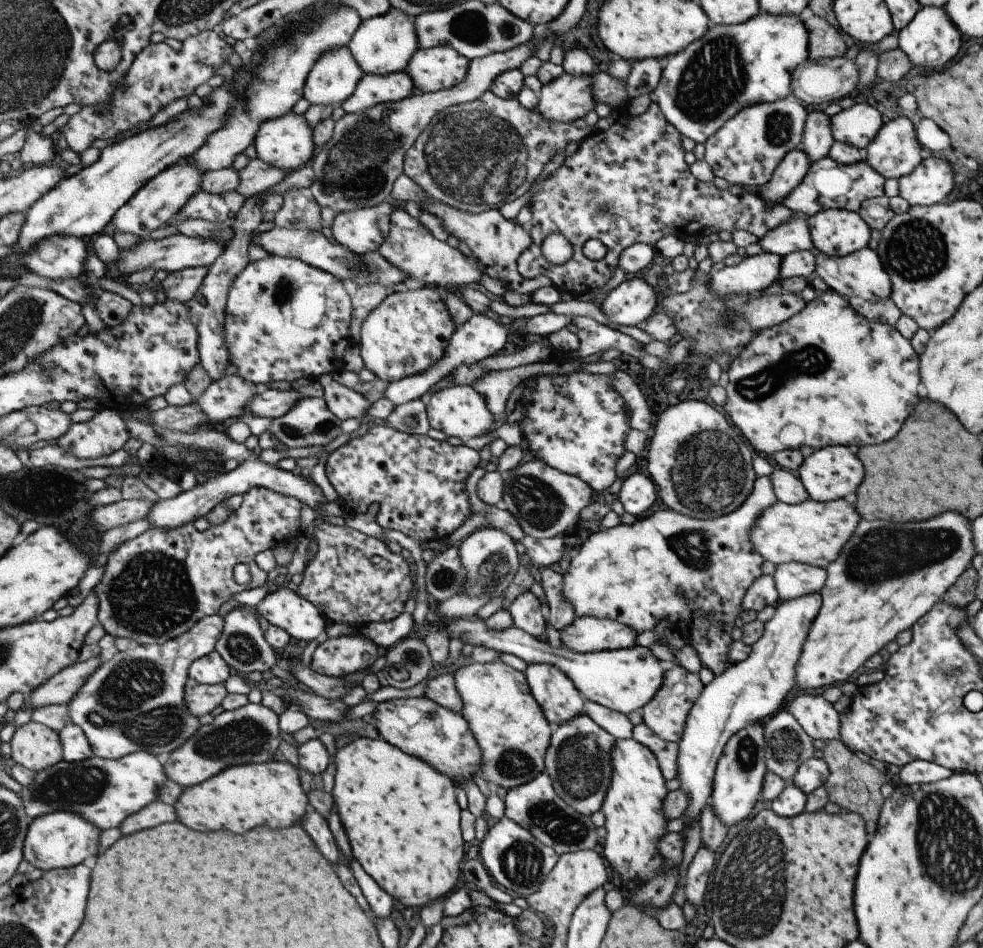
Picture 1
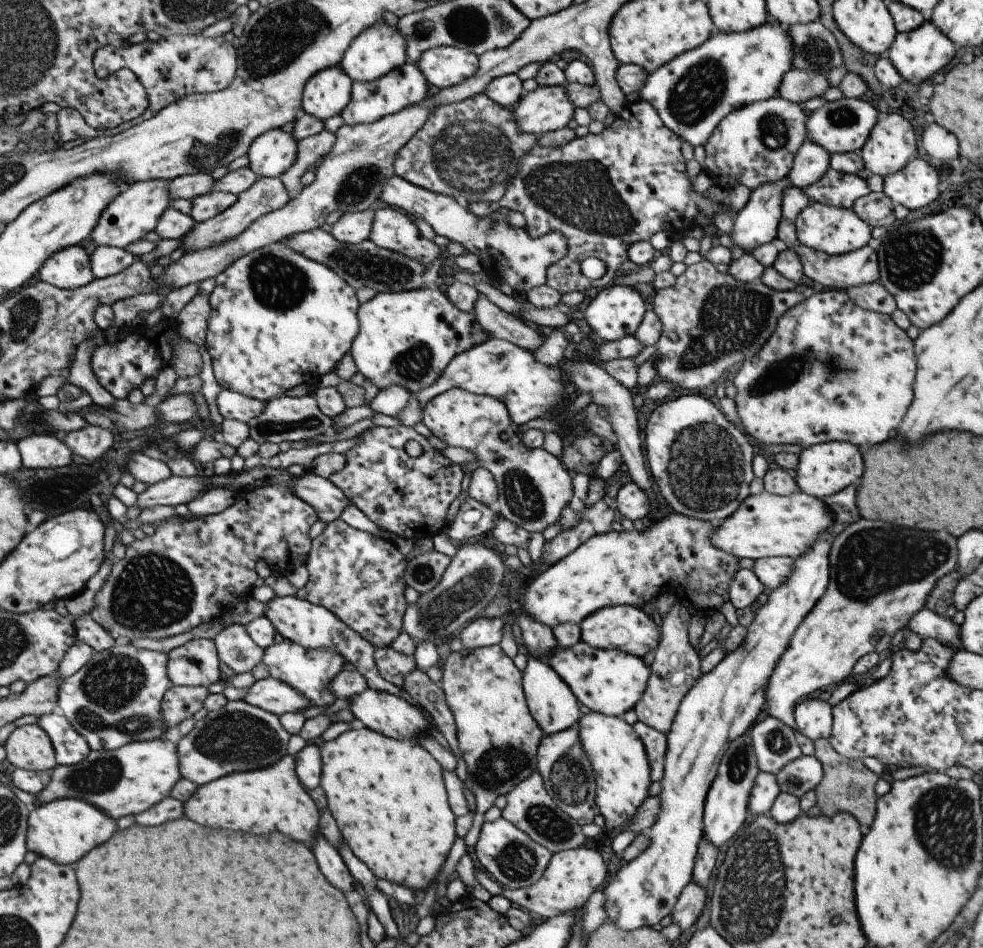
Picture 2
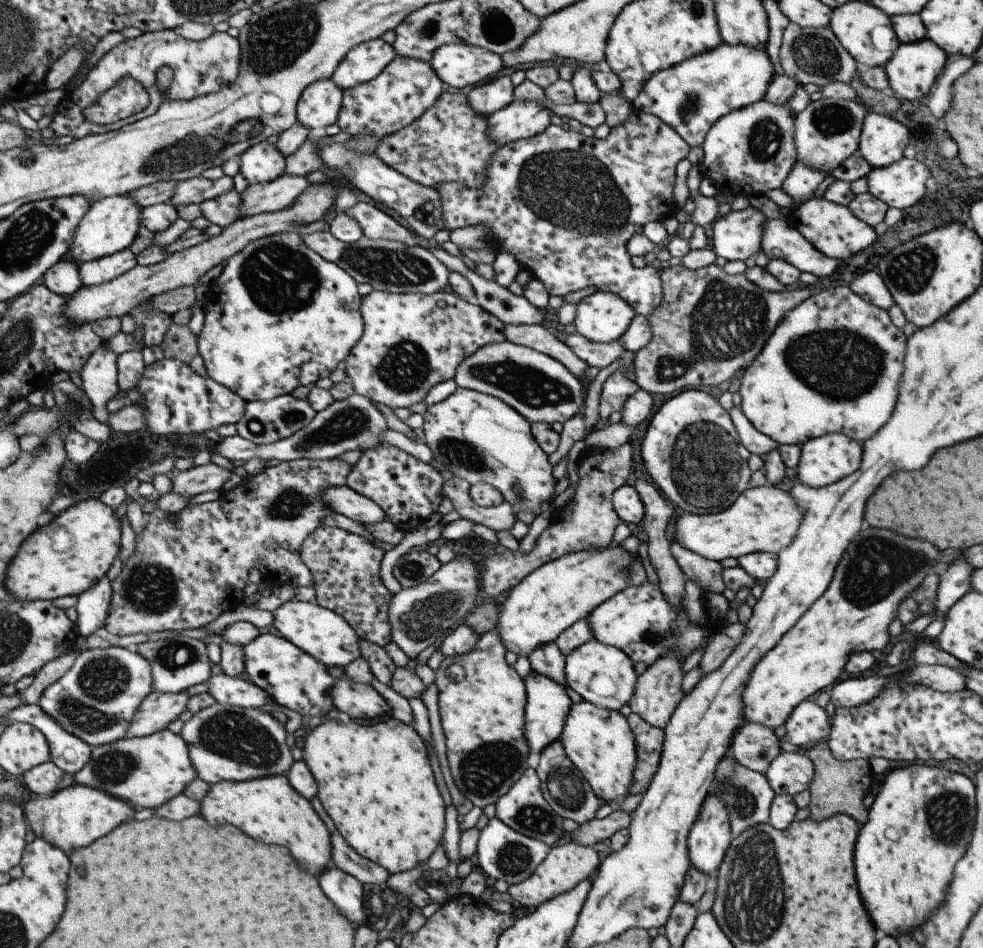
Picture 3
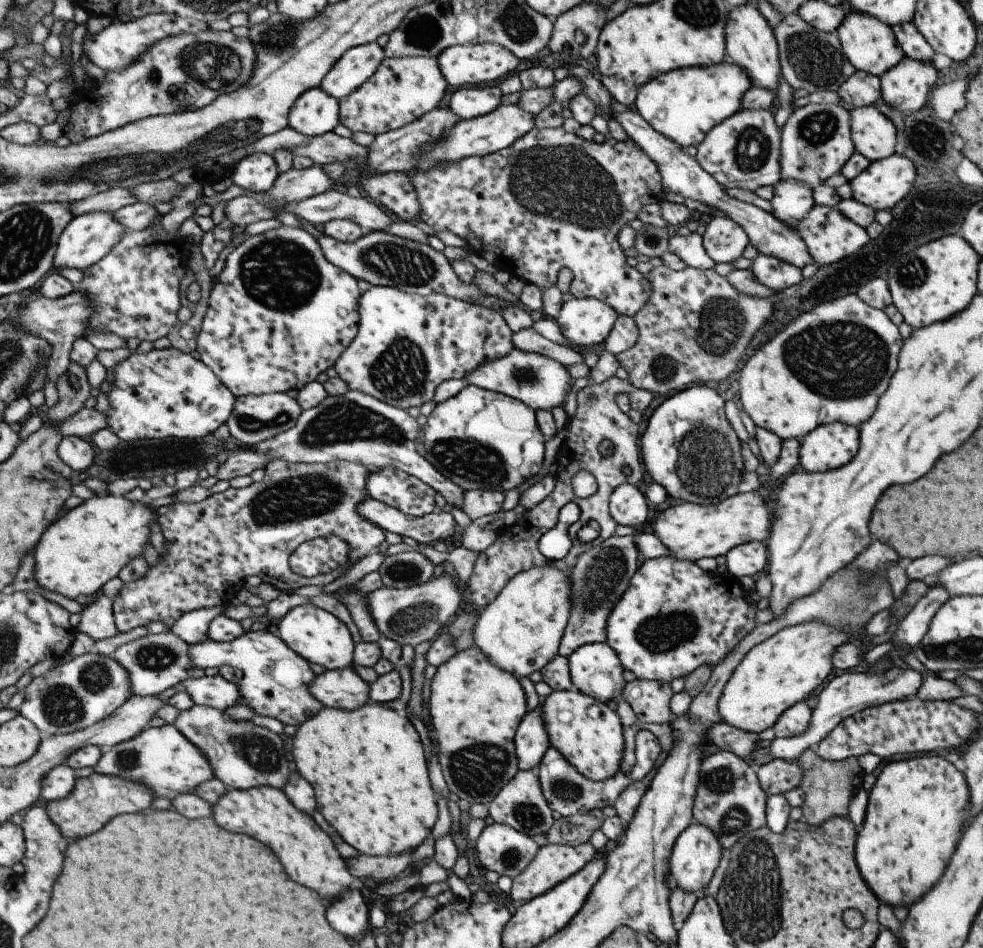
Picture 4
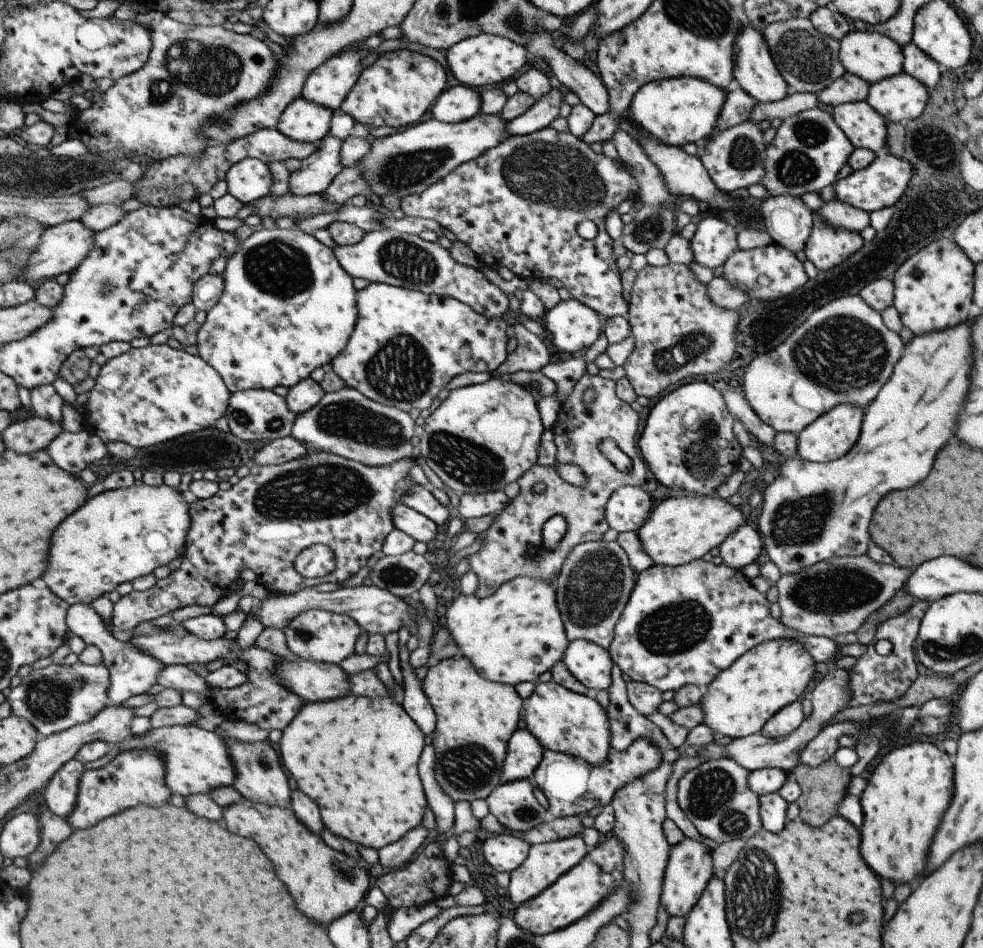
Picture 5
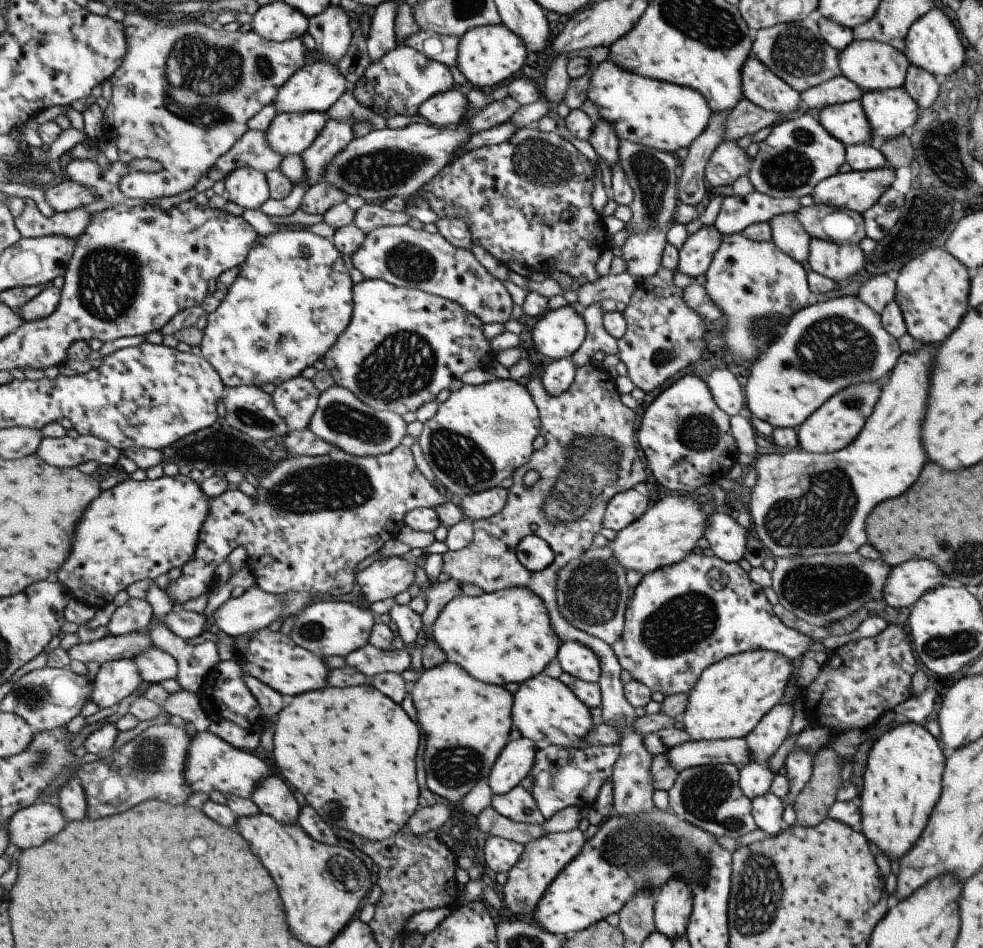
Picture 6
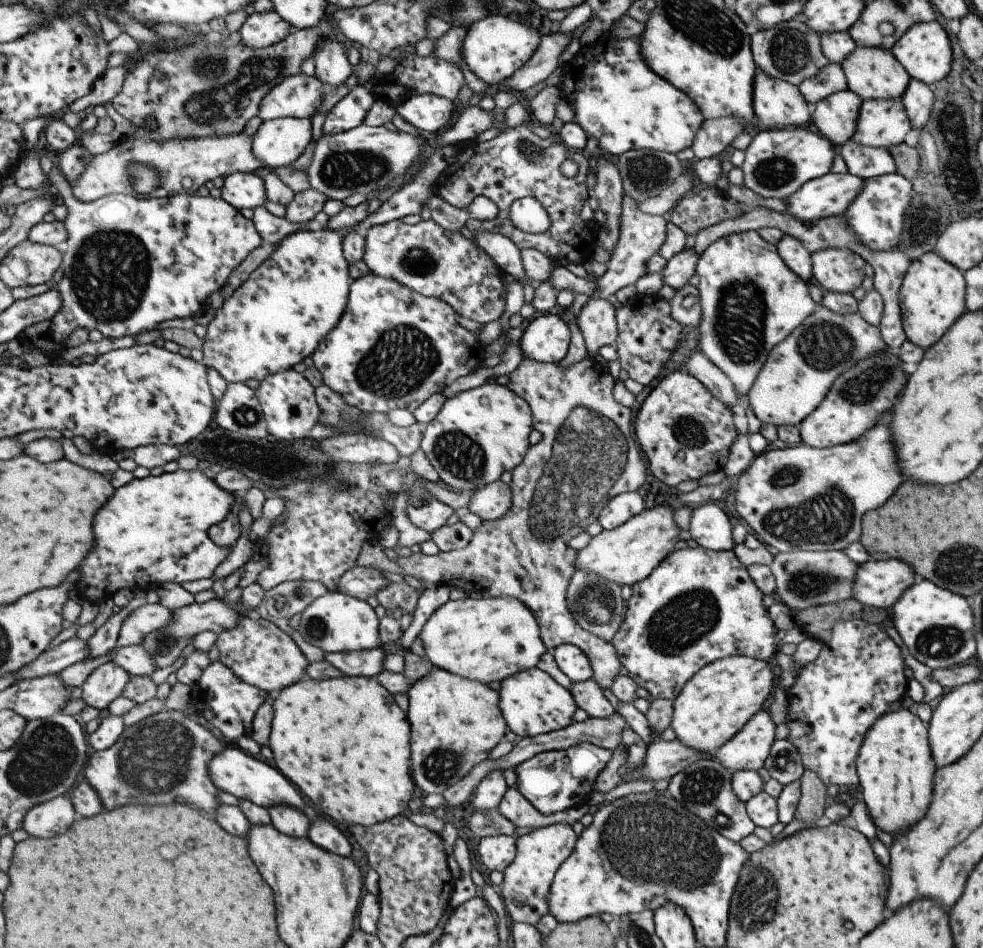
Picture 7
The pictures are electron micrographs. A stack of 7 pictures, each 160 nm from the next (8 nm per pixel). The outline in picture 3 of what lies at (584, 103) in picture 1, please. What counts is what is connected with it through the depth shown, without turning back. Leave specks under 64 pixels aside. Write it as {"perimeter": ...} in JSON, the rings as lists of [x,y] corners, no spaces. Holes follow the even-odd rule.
{"perimeter":[[[513,99],[487,116],[488,137],[499,146],[543,132],[551,123],[550,110],[532,100]]]}

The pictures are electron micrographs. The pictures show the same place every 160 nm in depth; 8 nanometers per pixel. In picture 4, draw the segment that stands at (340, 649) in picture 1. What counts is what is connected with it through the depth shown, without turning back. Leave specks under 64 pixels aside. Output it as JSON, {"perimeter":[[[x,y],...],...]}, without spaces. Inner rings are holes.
{"perimeter":[[[269,630],[247,631],[230,643],[209,638],[190,645],[190,655],[196,666],[202,669],[234,666],[239,673],[237,685],[241,700],[238,704],[252,708],[257,715],[273,716],[284,725],[300,726],[325,707],[310,693],[310,683],[316,676],[309,669],[309,661]]]}

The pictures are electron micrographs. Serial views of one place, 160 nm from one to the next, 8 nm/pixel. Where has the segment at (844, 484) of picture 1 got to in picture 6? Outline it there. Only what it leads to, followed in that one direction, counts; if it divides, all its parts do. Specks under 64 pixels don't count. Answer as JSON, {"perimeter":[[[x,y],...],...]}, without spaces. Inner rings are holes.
{"perimeter":[[[881,382],[861,383],[847,387],[847,390],[830,396],[817,410],[814,410],[799,427],[796,427],[798,448],[806,453],[832,453],[845,448],[862,429],[871,408],[879,396]]]}

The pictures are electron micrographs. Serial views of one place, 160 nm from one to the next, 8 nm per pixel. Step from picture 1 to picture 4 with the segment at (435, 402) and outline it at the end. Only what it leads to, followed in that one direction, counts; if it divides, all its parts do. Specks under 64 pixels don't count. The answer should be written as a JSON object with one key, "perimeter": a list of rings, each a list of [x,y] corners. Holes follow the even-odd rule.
{"perimeter":[[[467,384],[455,396],[437,403],[426,417],[422,426],[425,460],[464,491],[503,492],[521,486],[523,481],[535,476],[541,468],[545,438],[537,428],[534,412],[518,400]]]}

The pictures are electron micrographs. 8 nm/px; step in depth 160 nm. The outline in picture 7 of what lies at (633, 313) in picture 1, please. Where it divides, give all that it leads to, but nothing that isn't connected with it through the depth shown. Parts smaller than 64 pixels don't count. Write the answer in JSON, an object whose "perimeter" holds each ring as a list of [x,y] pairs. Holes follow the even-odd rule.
{"perimeter":[[[557,310],[533,318],[518,342],[521,354],[537,363],[559,362],[569,345],[568,324],[558,316]]]}

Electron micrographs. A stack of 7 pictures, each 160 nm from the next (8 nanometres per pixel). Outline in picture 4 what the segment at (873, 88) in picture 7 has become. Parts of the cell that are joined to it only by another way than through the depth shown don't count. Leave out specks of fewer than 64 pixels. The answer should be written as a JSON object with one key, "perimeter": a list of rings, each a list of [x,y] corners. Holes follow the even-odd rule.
{"perimeter":[[[848,11],[834,32],[840,42],[843,56],[851,63],[851,66],[854,66],[855,71],[879,76],[897,64],[904,56],[890,26],[883,24],[874,16],[857,11]]]}

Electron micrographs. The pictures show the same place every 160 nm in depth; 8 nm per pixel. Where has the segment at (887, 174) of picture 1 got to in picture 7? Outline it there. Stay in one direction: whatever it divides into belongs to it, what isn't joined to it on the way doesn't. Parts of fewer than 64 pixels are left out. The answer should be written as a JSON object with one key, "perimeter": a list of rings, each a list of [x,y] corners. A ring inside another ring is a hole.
{"perimeter":[[[849,90],[830,94],[811,107],[809,126],[824,136],[831,145],[842,145],[851,139],[855,132],[858,110],[862,101]]]}

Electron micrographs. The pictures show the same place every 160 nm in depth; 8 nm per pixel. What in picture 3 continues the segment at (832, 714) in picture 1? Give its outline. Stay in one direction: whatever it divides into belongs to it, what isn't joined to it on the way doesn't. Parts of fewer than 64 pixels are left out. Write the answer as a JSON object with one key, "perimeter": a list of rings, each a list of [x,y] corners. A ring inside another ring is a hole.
{"perimeter":[[[801,701],[784,722],[785,735],[782,741],[801,747],[825,740],[830,731],[827,713],[815,702]]]}

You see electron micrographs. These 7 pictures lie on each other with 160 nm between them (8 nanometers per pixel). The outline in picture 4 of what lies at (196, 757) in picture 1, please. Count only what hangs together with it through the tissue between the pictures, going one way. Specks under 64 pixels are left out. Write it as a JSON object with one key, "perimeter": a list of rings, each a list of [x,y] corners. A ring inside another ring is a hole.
{"perimeter":[[[197,704],[191,710],[180,712],[173,724],[202,750],[210,760],[215,778],[222,780],[228,788],[249,790],[260,786],[270,786],[284,790],[290,777],[291,768],[289,767],[289,760],[287,760],[283,738],[275,732],[253,724],[251,719],[235,719],[229,714],[225,714],[223,709]]]}

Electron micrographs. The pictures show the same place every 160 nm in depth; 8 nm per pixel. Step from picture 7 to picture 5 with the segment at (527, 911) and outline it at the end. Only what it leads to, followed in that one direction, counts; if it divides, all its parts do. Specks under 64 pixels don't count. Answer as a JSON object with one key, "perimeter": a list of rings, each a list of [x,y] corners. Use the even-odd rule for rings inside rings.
{"perimeter":[[[580,835],[530,845],[525,860],[510,872],[510,879],[506,888],[510,902],[513,906],[517,906],[536,897],[564,872],[573,868],[587,854],[587,851],[588,847],[583,843]]]}

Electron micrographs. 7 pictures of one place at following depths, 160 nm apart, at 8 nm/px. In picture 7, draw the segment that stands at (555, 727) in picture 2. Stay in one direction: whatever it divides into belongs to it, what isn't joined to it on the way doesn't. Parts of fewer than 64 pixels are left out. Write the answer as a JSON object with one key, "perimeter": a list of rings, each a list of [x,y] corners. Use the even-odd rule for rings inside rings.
{"perimeter":[[[491,769],[476,784],[467,806],[474,811],[493,810],[498,807],[503,793],[508,789],[501,769]]]}

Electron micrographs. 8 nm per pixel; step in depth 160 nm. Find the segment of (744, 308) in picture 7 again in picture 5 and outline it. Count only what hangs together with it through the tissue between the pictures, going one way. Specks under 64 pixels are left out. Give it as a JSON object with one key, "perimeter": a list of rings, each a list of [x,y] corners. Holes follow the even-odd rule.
{"perimeter":[[[770,243],[763,247],[755,247],[744,251],[735,251],[723,264],[723,274],[730,285],[743,289],[751,299],[769,302],[803,286],[807,276],[802,262],[790,250]]]}

